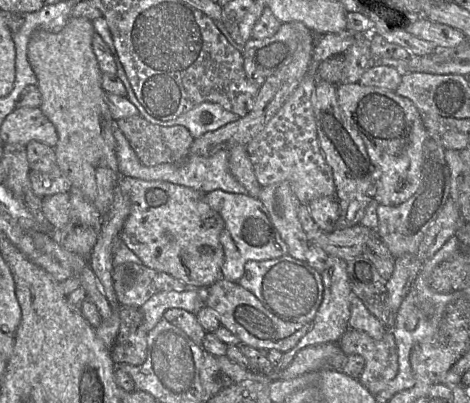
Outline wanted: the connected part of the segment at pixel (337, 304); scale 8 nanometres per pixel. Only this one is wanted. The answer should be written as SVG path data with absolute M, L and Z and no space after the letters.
M329 255L327 266L321 273L323 281L323 299L309 331L298 341L298 343L290 350L283 353L282 358L277 362L275 370L285 369L293 360L295 355L301 349L323 344L327 342L338 342L345 333L350 317L350 297L352 290L349 284L349 278L346 268L346 260L339 257Z

